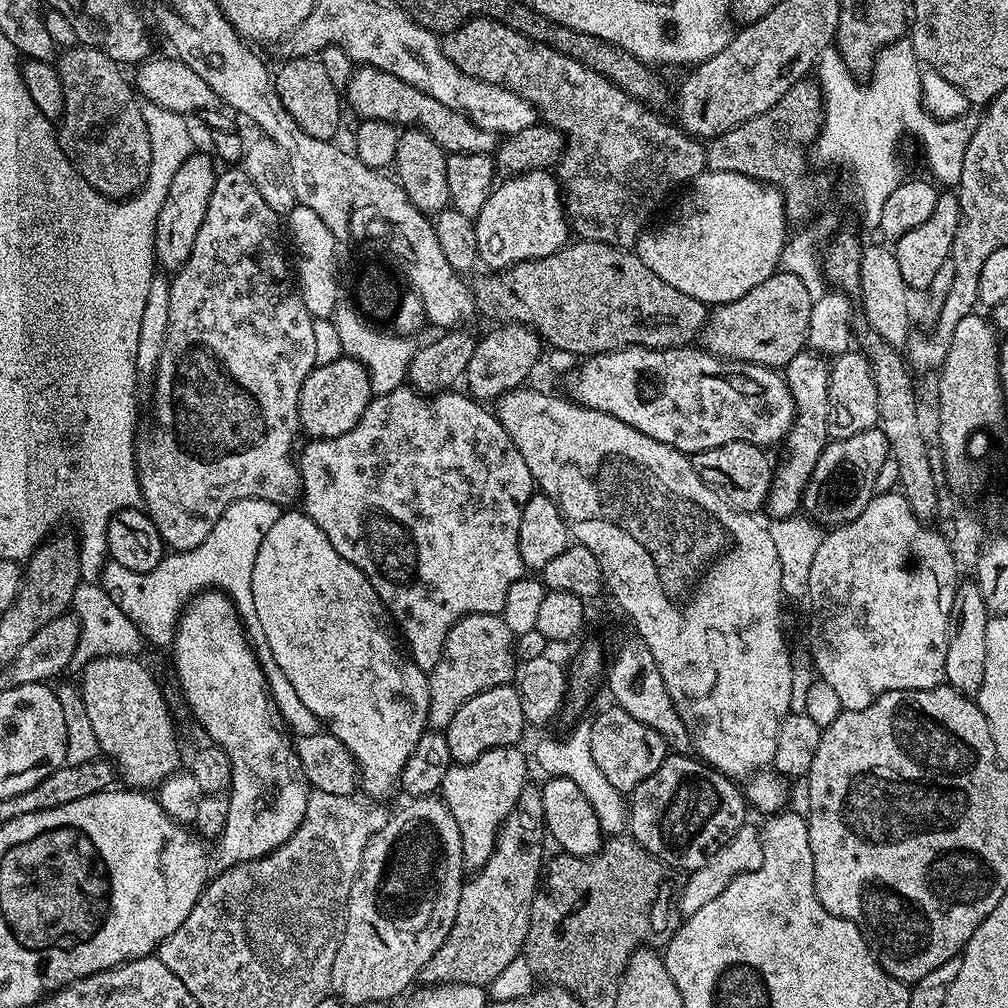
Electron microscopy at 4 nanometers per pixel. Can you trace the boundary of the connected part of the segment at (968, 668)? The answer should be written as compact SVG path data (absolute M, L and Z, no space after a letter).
M972 578L961 579L956 585L954 606L948 619L944 679L948 687L964 696L975 697L976 691L982 686L982 674L986 674L986 626L989 619L990 613L979 584Z

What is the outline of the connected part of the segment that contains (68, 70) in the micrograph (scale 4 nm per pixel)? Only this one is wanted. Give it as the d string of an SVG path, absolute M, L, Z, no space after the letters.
M77 46L65 48L55 61L58 74L62 78L62 94L64 109L56 128L56 141L66 154L70 163L80 171L94 190L113 200L123 200L132 196L146 182L152 165L152 139L140 109L141 101L134 91L133 85L123 76L121 65L96 48Z

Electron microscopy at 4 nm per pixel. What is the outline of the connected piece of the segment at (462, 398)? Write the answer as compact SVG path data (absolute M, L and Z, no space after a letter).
M401 386L389 392L377 395L368 404L362 418L346 434L338 434L338 438L307 441L304 453L299 453L298 467L300 469L300 487L302 489L302 511L304 515L316 523L330 538L330 546L346 558L346 562L354 562L358 570L366 574L366 578L374 586L378 598L384 603L388 615L394 621L395 627L404 631L408 639L407 651L416 665L426 674L432 673L438 658L444 649L446 638L453 626L464 616L491 612L500 614L504 611L506 594L514 582L525 579L526 569L522 562L522 554L518 546L518 526L522 526L522 510L526 502L534 494L532 475L522 454L518 454L518 446L506 434L502 422L497 418L495 411L488 412L483 403L472 399L463 391L445 390L435 394L424 395L411 386Z

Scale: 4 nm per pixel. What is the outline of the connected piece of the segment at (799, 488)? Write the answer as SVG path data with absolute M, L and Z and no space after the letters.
M811 350L794 354L794 358L790 358L790 362L782 370L784 380L788 384L790 394L796 403L796 422L782 441L784 461L781 464L777 463L775 465L772 474L772 488L768 492L768 499L766 501L766 512L769 512L769 517L777 520L786 520L789 517L795 517L801 511L804 491L808 485L810 474L814 470L814 466L818 462L822 450L826 447L830 439L828 435L828 411L830 410L831 373L832 369L829 361L821 356L820 353Z

